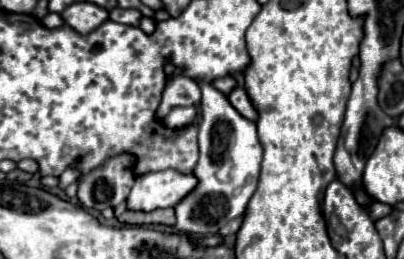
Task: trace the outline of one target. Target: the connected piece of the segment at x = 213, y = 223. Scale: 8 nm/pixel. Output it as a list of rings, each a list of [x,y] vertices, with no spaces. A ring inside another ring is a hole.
[[[200,81],[198,85],[202,89],[202,121],[198,125],[200,159],[194,169],[198,187],[176,205],[176,227],[180,233],[188,235],[214,235],[230,219],[246,211],[246,205],[258,185],[262,145],[258,141],[254,121],[240,117],[240,113],[236,113],[236,109],[230,105],[228,97],[214,89],[210,83]],[[222,163],[230,165],[228,181],[218,179],[218,169]]]

